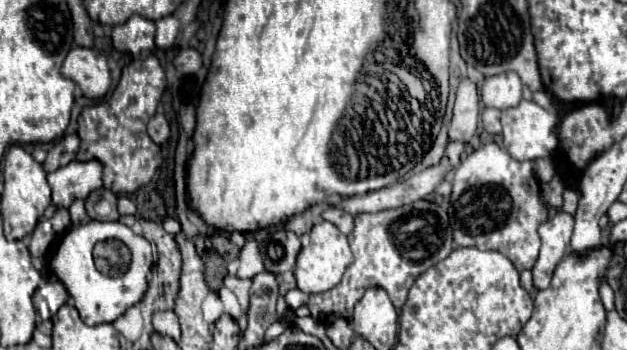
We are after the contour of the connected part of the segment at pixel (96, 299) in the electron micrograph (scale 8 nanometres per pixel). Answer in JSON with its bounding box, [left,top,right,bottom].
[50,222,154,324]

